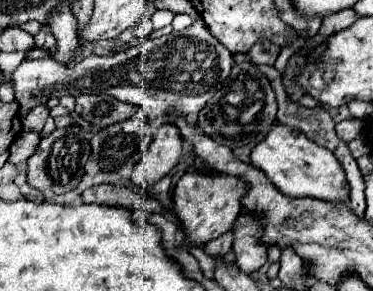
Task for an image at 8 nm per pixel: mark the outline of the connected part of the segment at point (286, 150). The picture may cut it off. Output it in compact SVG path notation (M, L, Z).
M275 123L271 131L265 135L265 139L261 139L251 149L249 159L253 167L261 169L269 177L269 181L289 197L315 197L323 201L349 199L347 179L335 155L329 149L309 141L299 129L293 129L289 125Z

